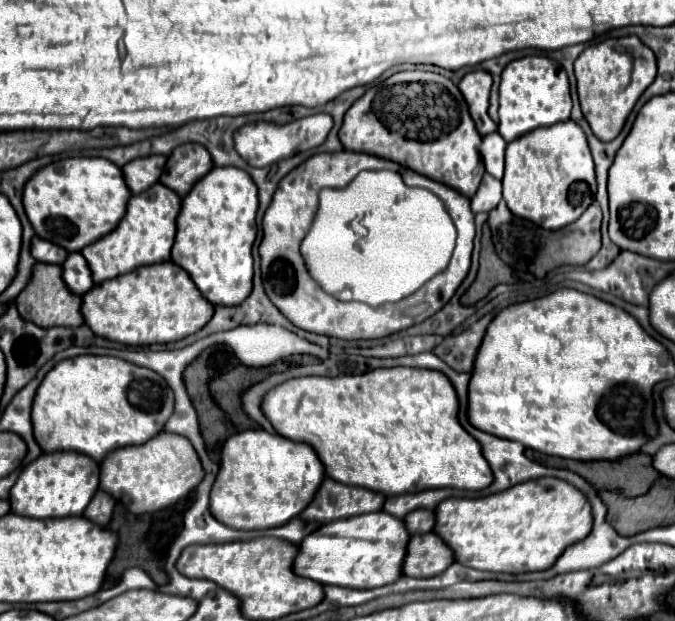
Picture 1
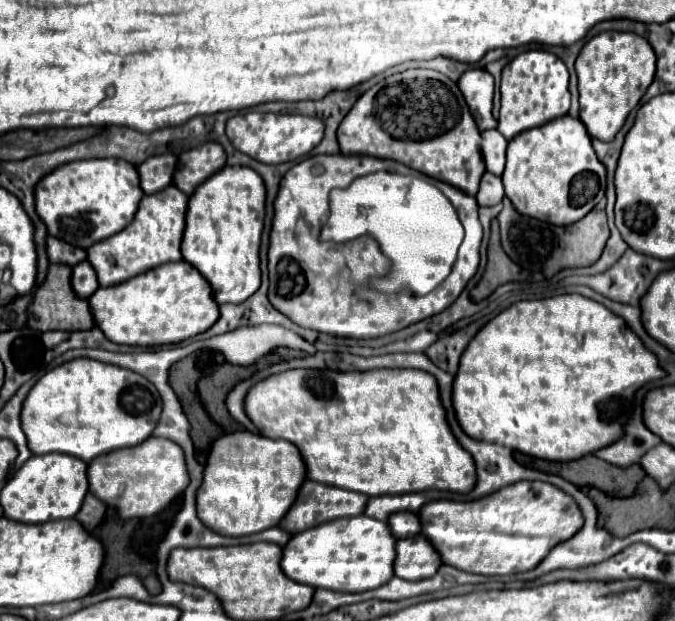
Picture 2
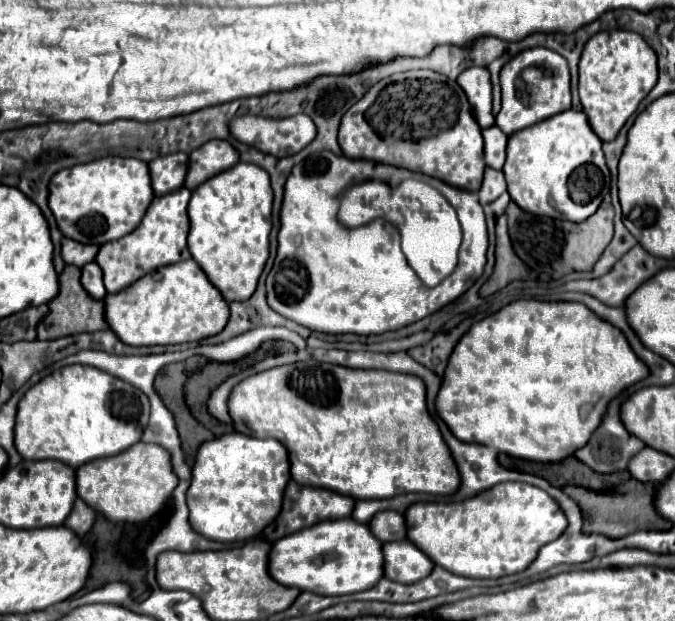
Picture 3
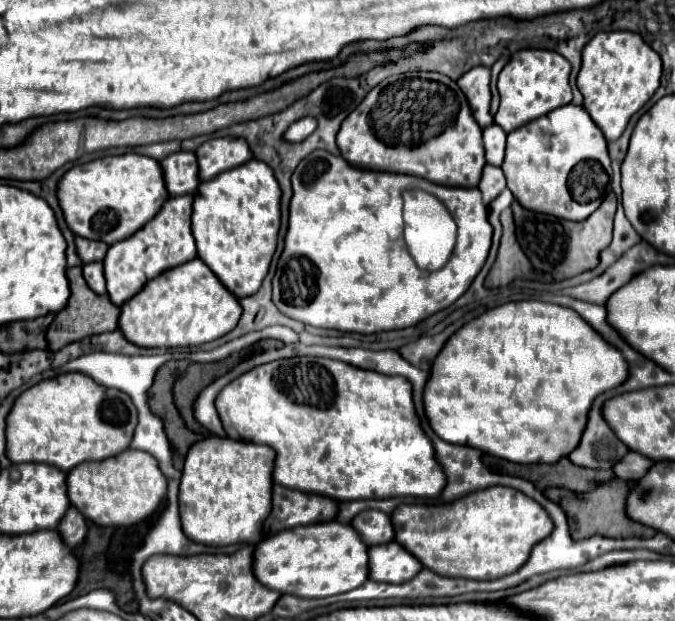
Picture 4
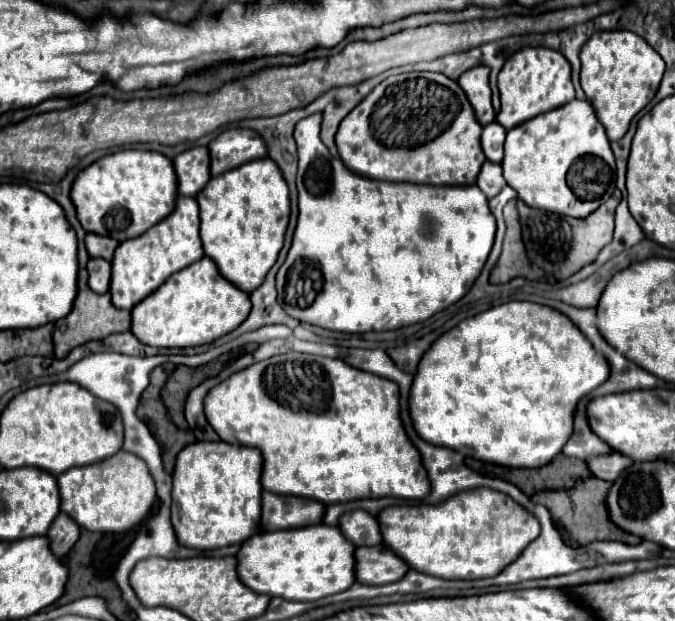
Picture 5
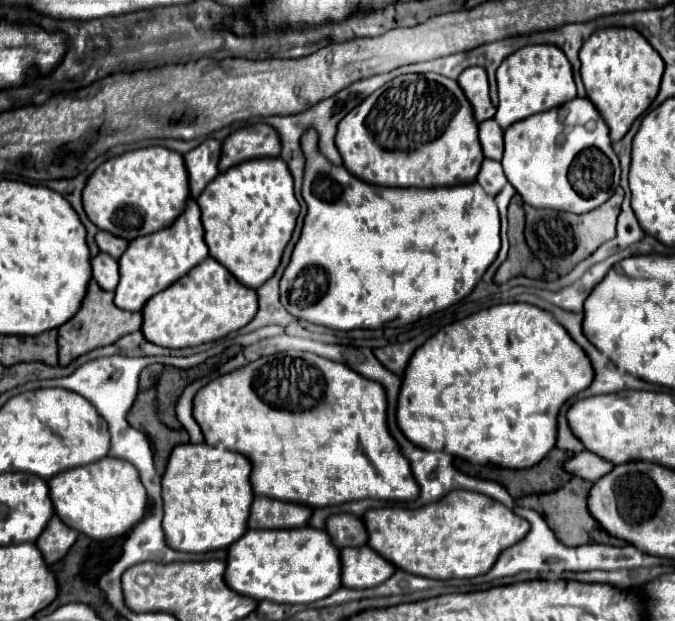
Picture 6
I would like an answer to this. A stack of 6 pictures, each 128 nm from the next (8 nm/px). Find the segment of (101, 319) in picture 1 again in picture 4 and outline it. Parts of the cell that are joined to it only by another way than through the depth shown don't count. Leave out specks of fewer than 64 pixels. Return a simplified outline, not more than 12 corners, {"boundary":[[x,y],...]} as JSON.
{"boundary":[[200,258],[144,284],[118,328],[140,348],[222,338],[238,300]]}

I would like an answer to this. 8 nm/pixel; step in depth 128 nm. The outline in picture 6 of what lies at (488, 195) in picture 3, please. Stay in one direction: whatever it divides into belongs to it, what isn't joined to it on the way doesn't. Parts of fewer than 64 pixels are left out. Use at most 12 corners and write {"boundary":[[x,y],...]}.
{"boundary":[[484,160],[476,182],[496,196],[506,186],[502,164]]}

